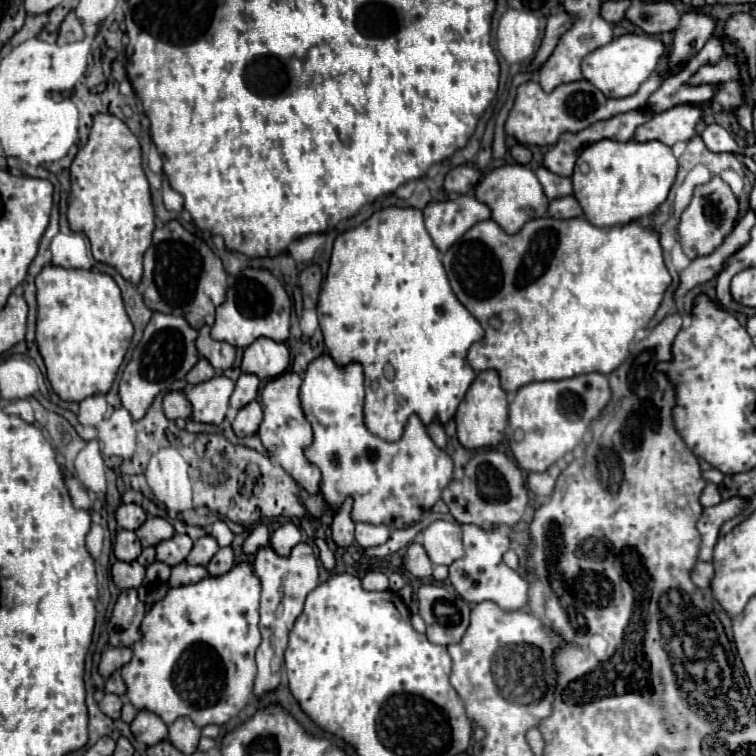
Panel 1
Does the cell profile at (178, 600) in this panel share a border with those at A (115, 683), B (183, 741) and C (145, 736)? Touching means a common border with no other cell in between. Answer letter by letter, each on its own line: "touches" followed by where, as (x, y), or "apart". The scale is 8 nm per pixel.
A: touches (124, 682)
B: touches (189, 717)
C: touches (155, 714)

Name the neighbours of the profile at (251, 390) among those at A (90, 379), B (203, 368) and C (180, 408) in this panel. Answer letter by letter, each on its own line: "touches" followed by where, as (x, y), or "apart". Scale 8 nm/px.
A: apart
B: apart
C: apart

